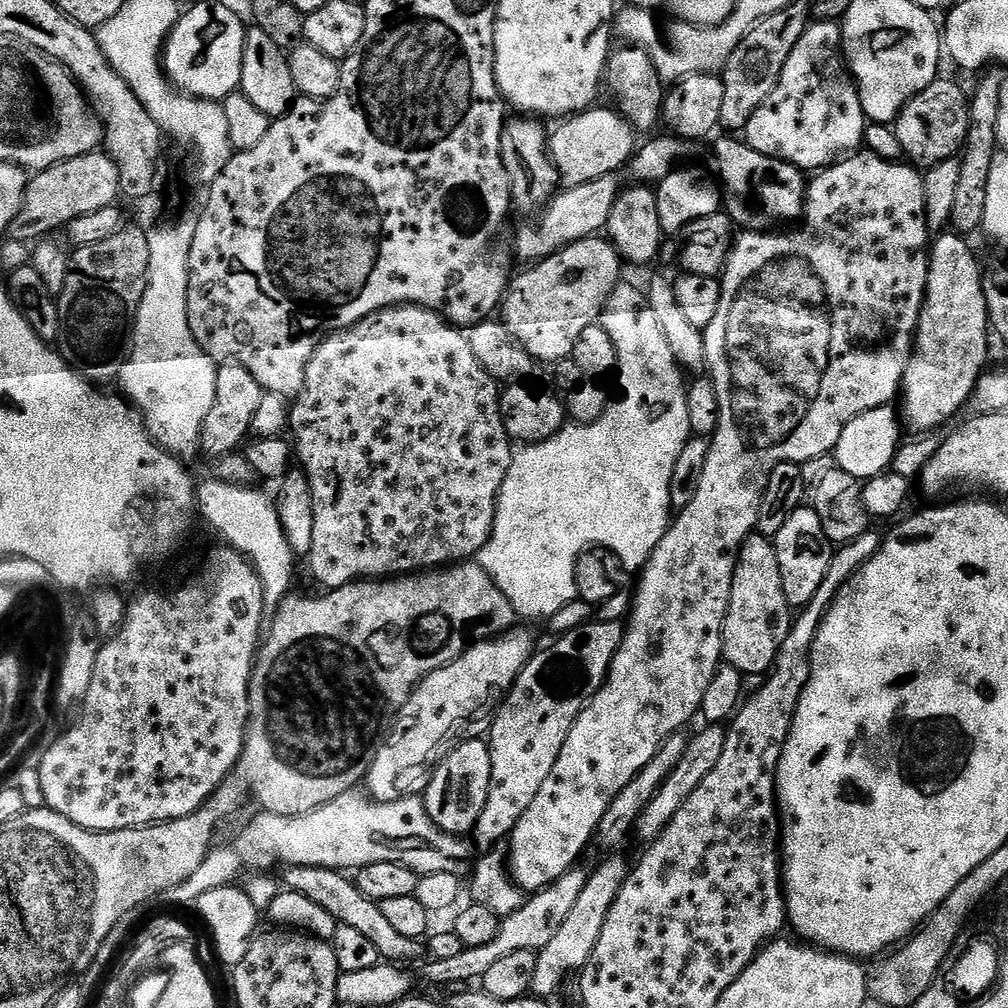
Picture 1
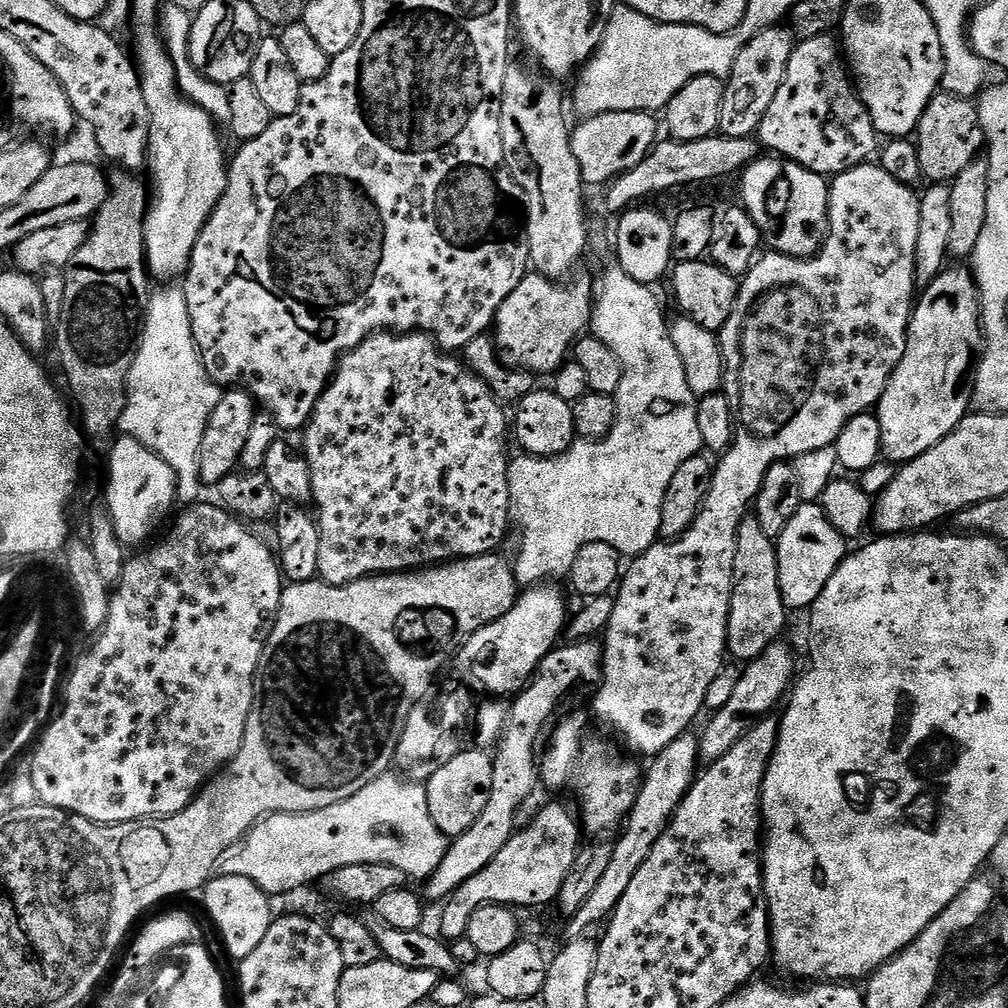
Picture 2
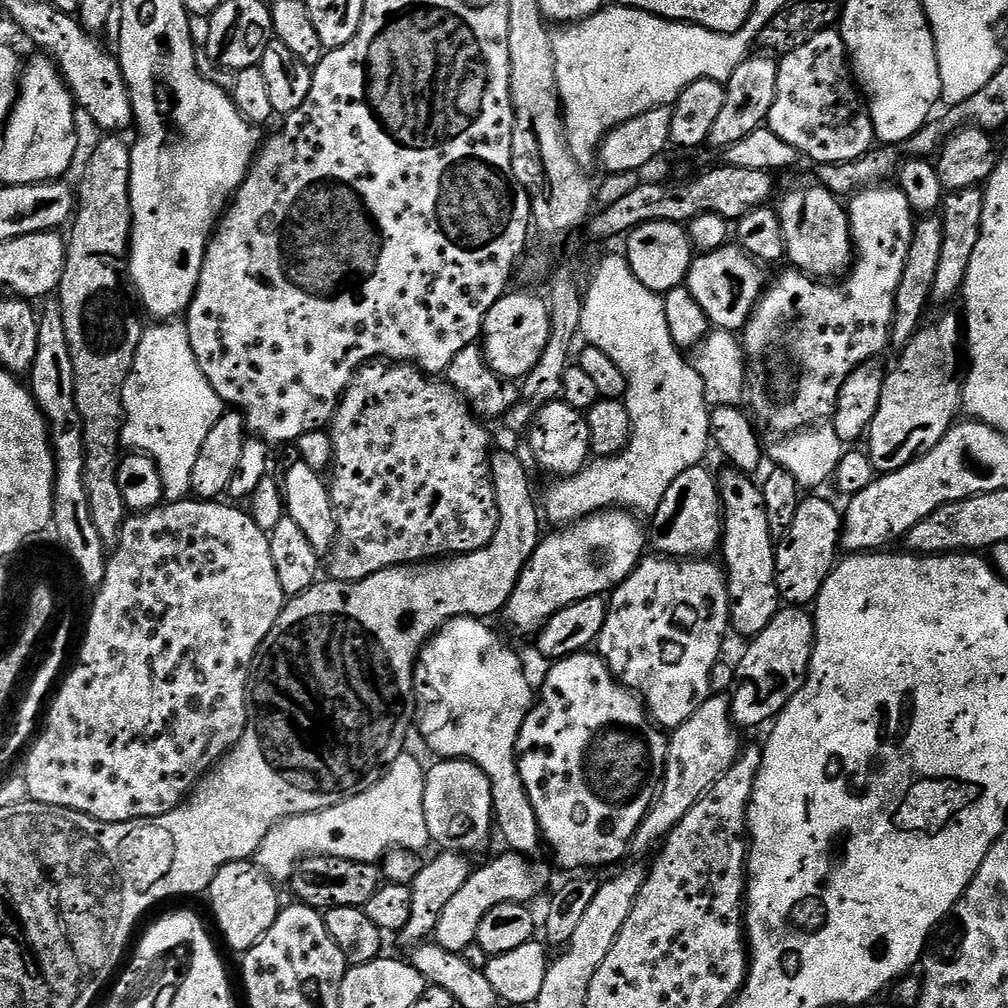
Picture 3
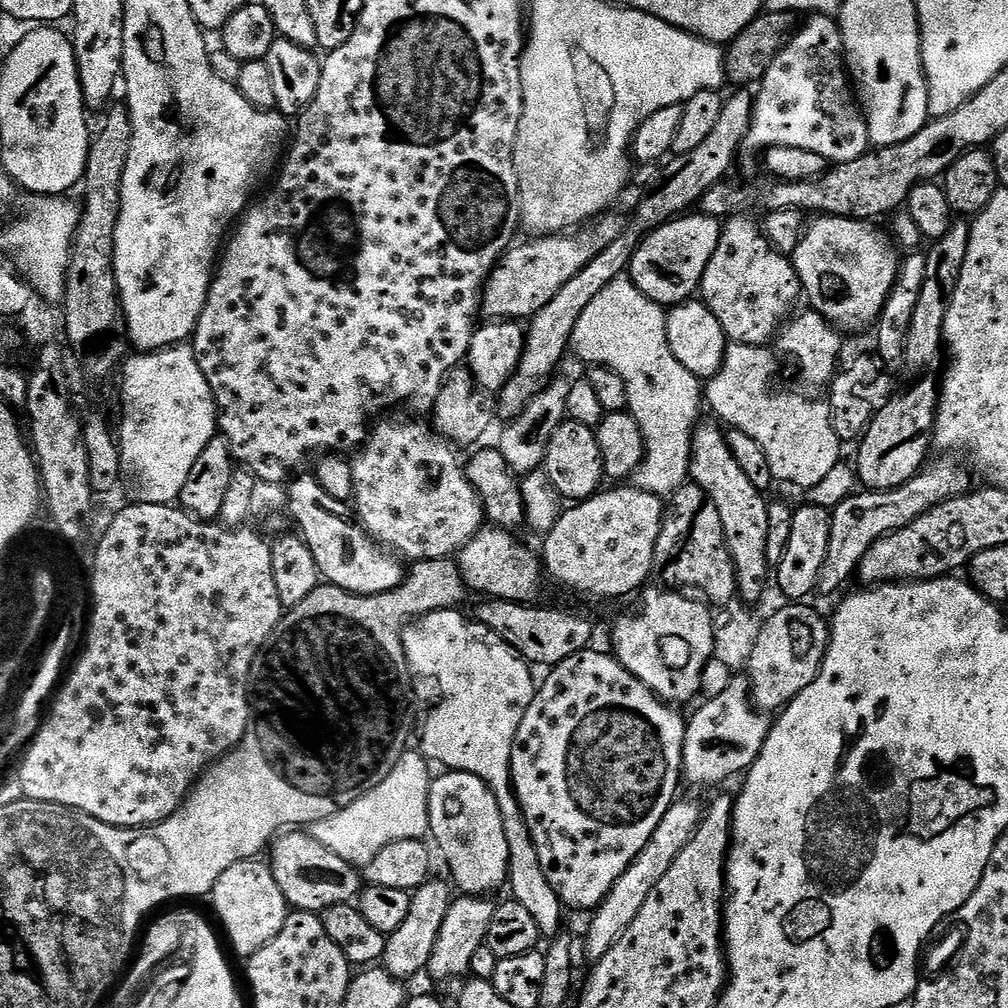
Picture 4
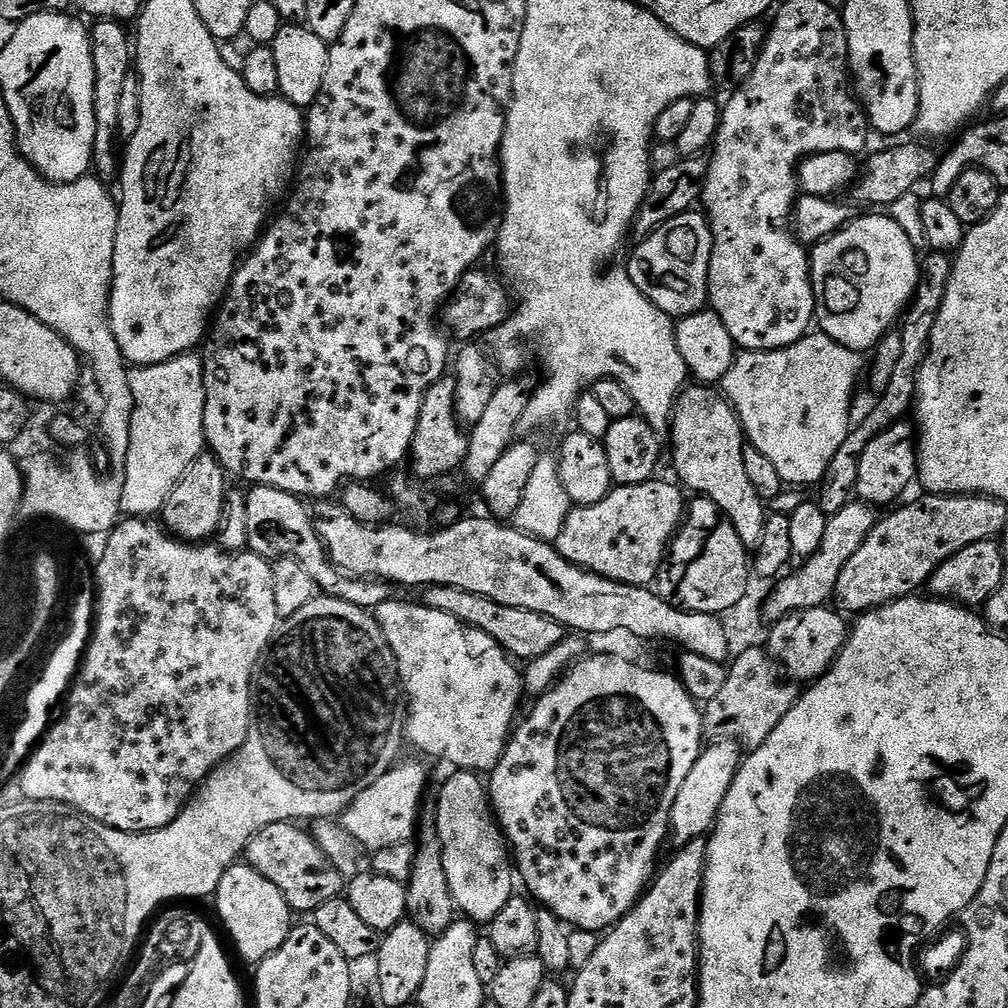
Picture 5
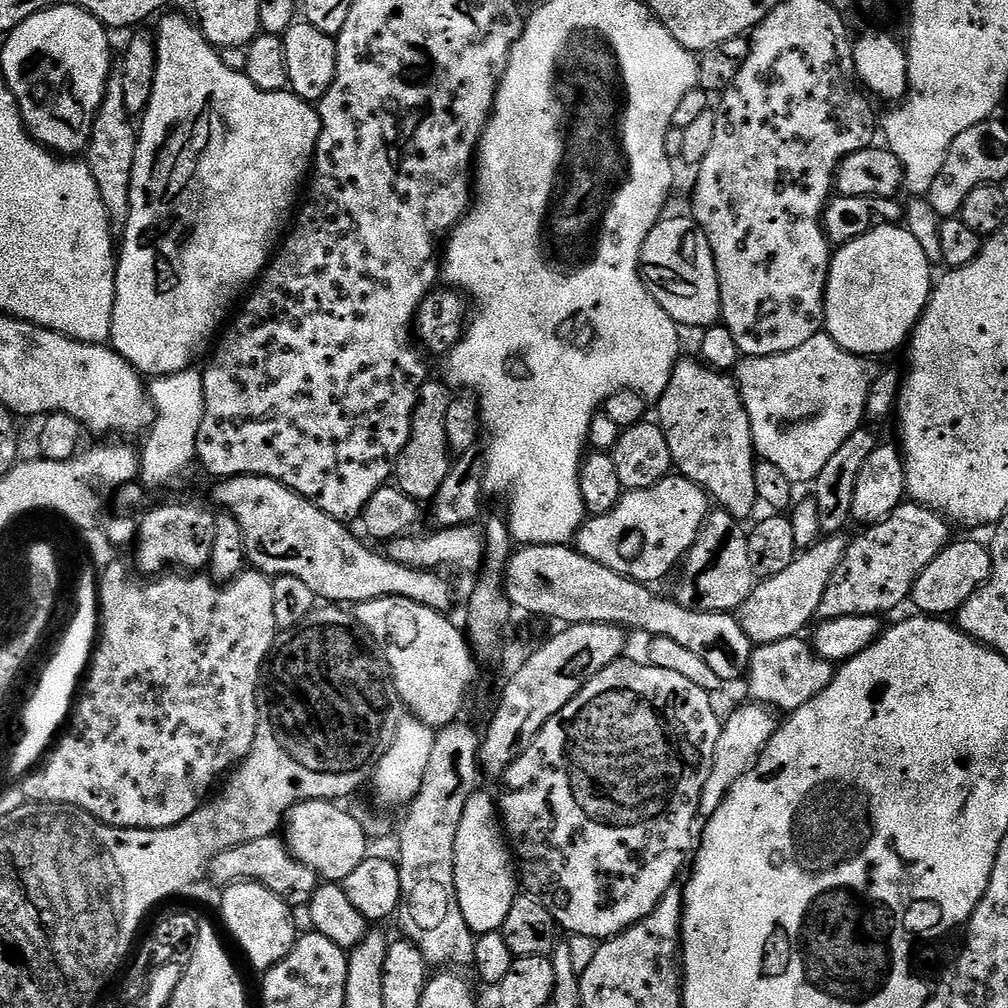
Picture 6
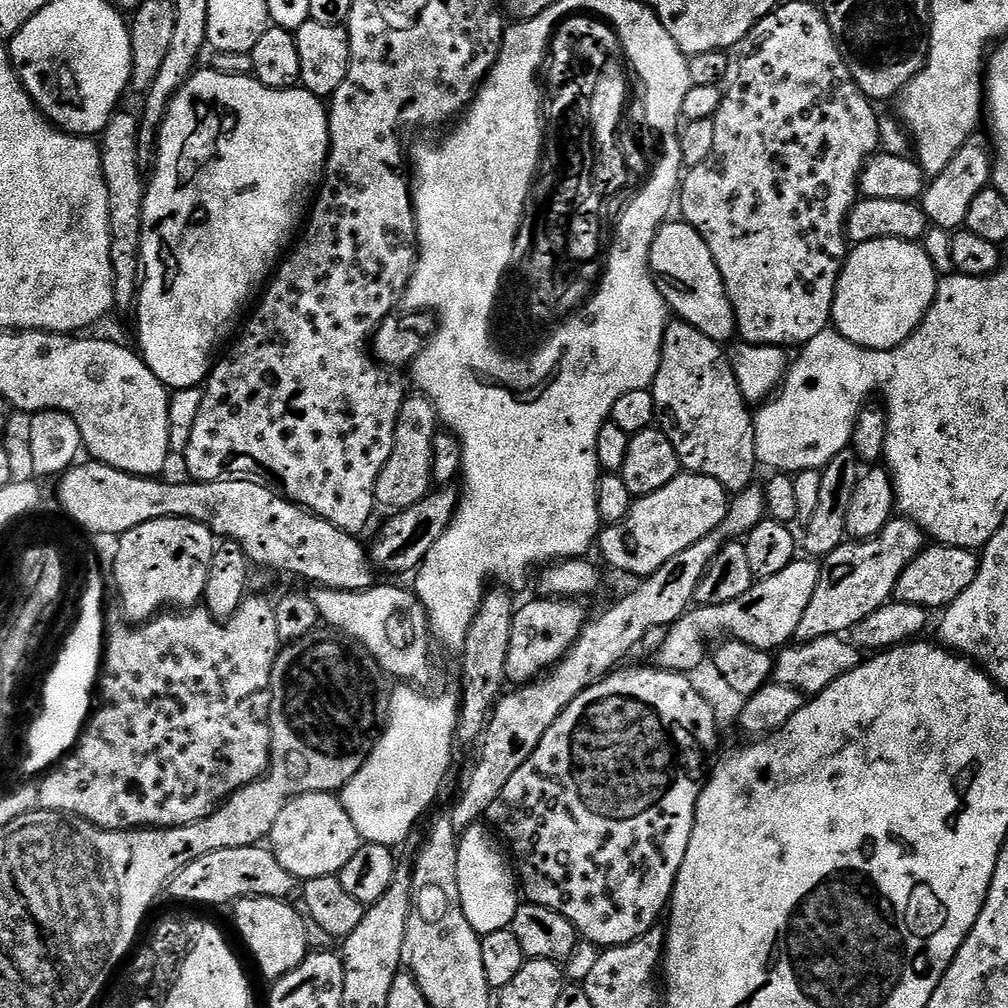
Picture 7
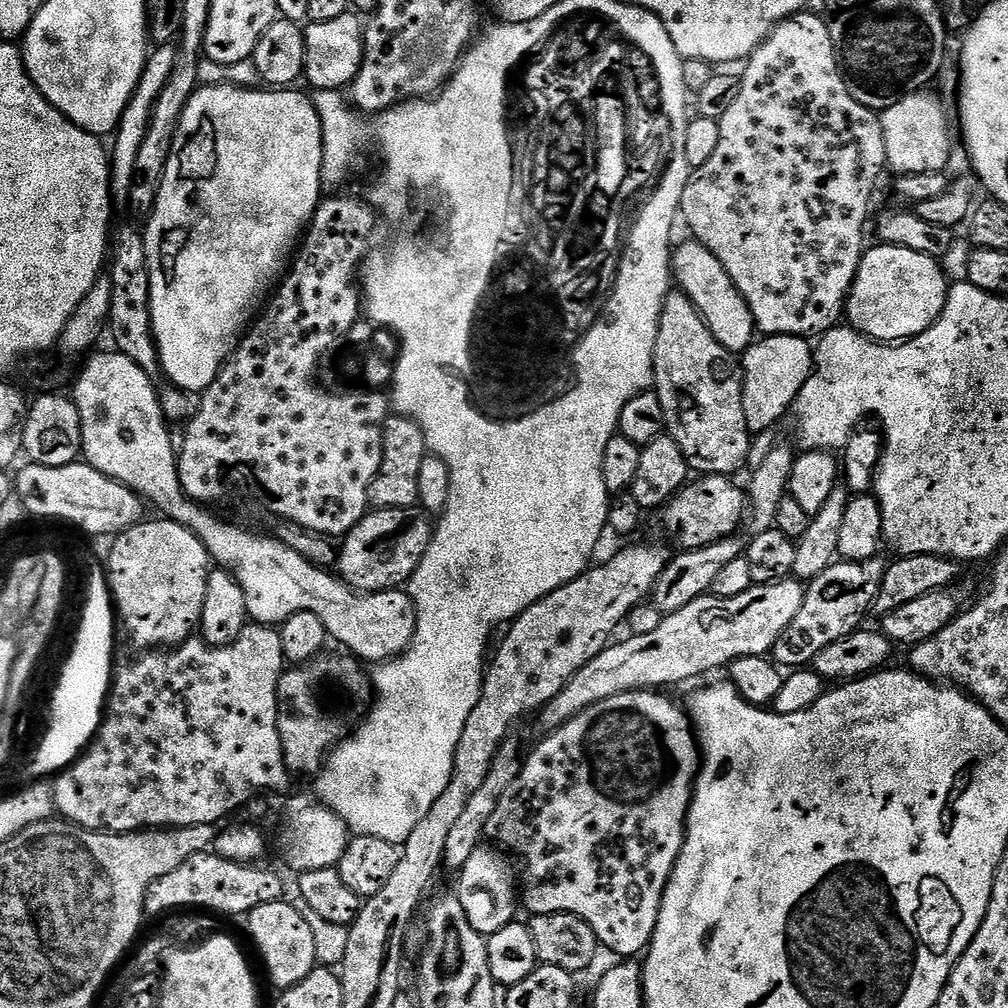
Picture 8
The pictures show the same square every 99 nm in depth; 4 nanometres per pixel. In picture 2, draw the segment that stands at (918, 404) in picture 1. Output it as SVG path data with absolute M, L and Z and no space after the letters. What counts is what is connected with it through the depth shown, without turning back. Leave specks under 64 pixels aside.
M945 267L938 278L919 293L908 323L908 336L904 339L902 362L898 362L880 403L874 409L880 427L881 457L897 466L909 464L914 458L926 454L926 450L938 446L946 434L964 421L974 404L972 386L984 347L980 294L976 290L976 277L967 267L952 267Z

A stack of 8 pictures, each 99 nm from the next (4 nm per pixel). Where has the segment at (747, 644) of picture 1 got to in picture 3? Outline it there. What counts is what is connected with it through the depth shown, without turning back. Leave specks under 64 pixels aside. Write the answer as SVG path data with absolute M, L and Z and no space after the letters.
M728 470L718 480L722 501L722 553L728 585L728 614L733 633L753 638L770 626L782 607L776 585L776 544L766 522L764 493L751 475L739 470Z

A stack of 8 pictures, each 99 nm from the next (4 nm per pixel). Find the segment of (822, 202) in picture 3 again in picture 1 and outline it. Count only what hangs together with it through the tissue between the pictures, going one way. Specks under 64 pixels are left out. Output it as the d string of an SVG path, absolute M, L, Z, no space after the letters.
M728 139L732 140L720 140L716 144L716 156L720 159L719 179L732 180L732 200L736 203L726 208L727 215L744 230L772 230L775 224L799 221L804 214L805 173L783 160L758 154L758 150L744 143L743 139Z

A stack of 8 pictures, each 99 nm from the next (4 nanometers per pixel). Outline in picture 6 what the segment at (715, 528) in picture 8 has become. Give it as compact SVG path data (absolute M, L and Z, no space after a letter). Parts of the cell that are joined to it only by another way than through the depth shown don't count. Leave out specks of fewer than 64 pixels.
M669 474L664 477L664 479L658 481L654 486L650 486L646 490L634 490L633 492L625 491L624 495L621 496L620 501L618 502L618 506L614 506L614 510L610 510L606 514L602 514L601 516L593 516L591 518L585 519L585 524L581 526L579 525L578 531L574 536L574 547L576 551L581 552L586 558L590 558L594 562L598 562L602 566L606 566L610 570L614 570L618 574L622 574L626 578L630 578L631 580L637 580L639 584L643 584L645 586L655 585L655 580L660 580L664 575L667 574L668 571L675 569L677 565L683 561L684 556L688 551L692 549L694 546L694 542L698 538L698 534L700 533L700 528L704 524L704 520L708 517L710 511L710 497L704 489L698 487L694 482L690 482L686 479L686 477L681 476L679 474Z

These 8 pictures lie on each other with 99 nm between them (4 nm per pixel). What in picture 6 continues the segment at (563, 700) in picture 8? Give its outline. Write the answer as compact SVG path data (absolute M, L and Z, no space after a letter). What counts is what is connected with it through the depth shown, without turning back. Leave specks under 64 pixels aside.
M844 534L824 536L811 548L801 551L796 560L790 562L786 570L782 570L782 574L759 581L753 587L744 605L738 609L742 630L746 630L753 645L769 644L782 638L800 636L803 628L808 623L813 623L818 606L822 602L822 594L826 594L826 586L848 549L850 540L846 537Z

